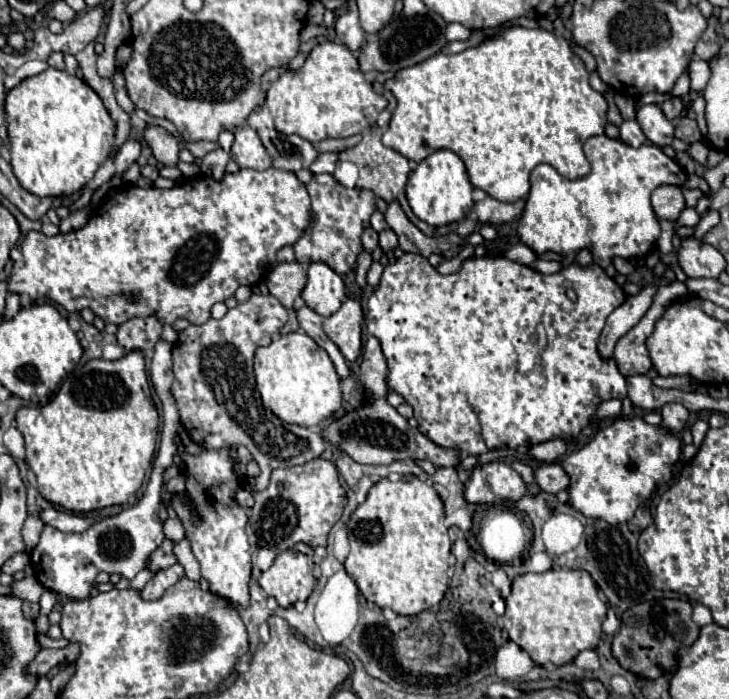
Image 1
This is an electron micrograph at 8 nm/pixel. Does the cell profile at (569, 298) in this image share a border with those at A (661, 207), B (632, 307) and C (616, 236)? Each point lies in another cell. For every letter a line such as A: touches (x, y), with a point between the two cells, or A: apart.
A: apart
B: touches (602, 331)
C: touches (599, 265)

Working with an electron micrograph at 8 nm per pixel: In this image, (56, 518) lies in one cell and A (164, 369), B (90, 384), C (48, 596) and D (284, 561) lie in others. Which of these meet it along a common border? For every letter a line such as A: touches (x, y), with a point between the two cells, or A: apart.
A: touches (71, 532)
B: touches (79, 513)
C: apart
D: apart

